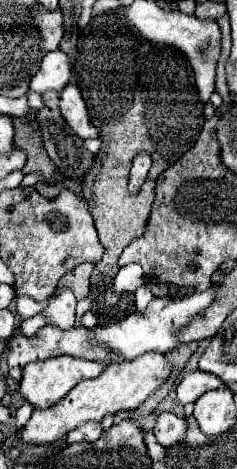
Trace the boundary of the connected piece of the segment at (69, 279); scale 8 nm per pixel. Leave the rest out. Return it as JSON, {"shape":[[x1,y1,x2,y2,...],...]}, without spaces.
{"shape":[[81,263,73,271,67,271,57,287,67,287,75,293,77,299,85,299,89,295,89,275,91,275,93,263]]}

